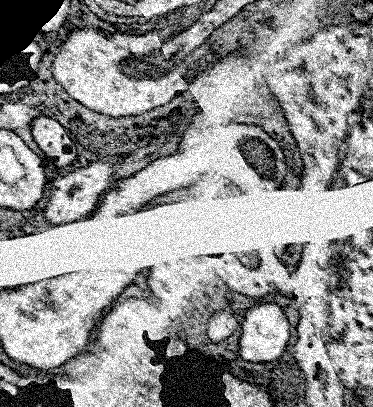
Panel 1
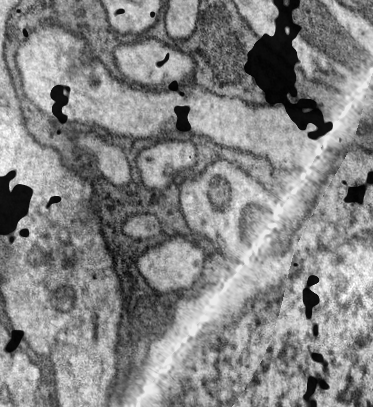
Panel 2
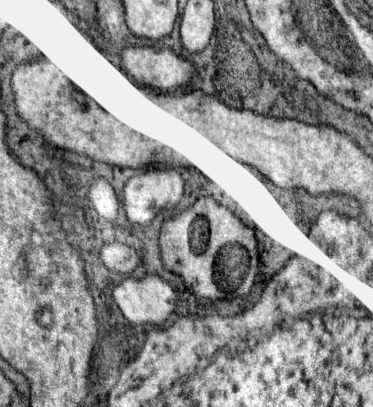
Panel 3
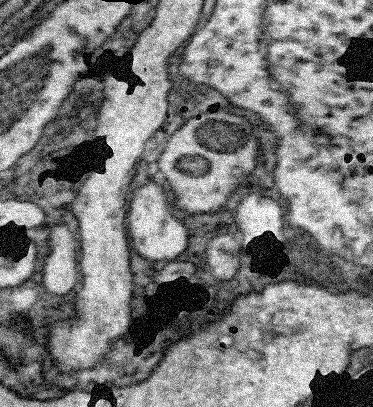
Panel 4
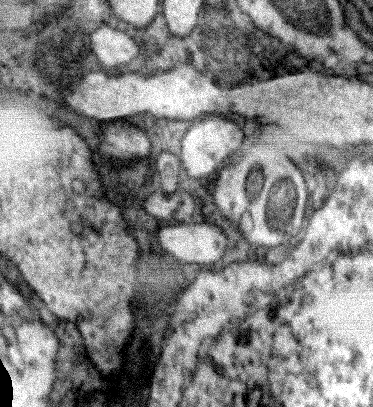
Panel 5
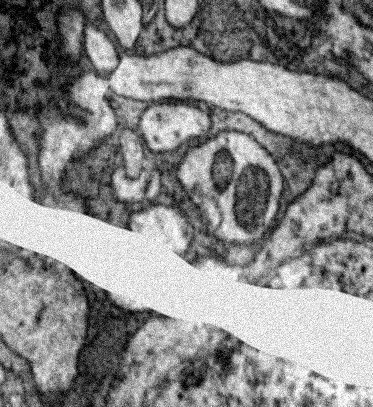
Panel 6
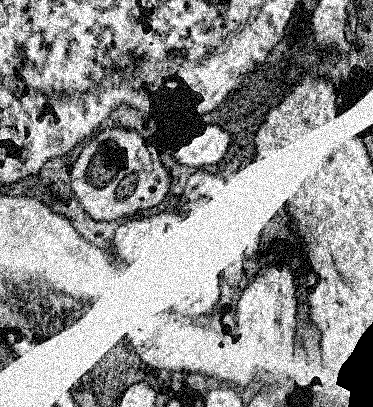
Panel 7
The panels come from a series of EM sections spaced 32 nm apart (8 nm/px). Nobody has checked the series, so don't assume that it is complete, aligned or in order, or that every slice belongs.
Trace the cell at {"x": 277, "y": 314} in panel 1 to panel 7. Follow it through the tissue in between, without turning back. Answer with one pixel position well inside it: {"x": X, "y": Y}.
{"x": 201, "y": 144}

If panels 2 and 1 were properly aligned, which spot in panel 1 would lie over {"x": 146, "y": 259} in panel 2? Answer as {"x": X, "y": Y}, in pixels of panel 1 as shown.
{"x": 244, "y": 351}

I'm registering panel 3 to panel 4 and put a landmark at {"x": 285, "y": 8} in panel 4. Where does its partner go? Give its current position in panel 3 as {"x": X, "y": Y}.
{"x": 370, "y": 335}

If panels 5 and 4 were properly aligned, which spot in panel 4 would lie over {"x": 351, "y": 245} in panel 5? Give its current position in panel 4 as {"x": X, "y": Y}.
{"x": 261, "y": 67}

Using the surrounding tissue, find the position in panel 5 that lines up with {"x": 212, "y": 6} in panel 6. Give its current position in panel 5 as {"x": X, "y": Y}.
{"x": 213, "y": 25}

